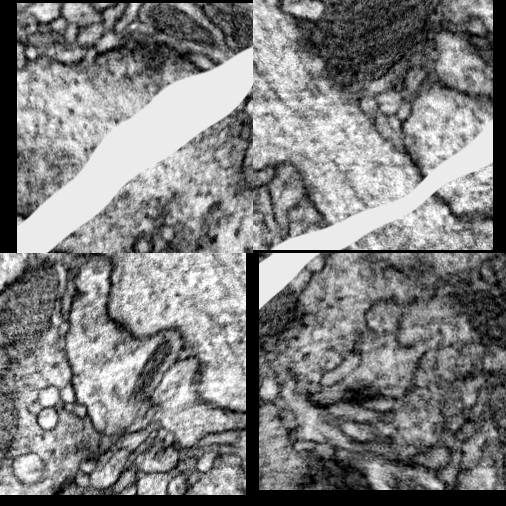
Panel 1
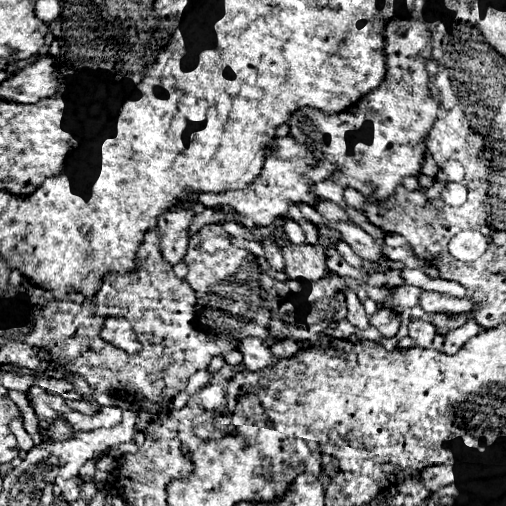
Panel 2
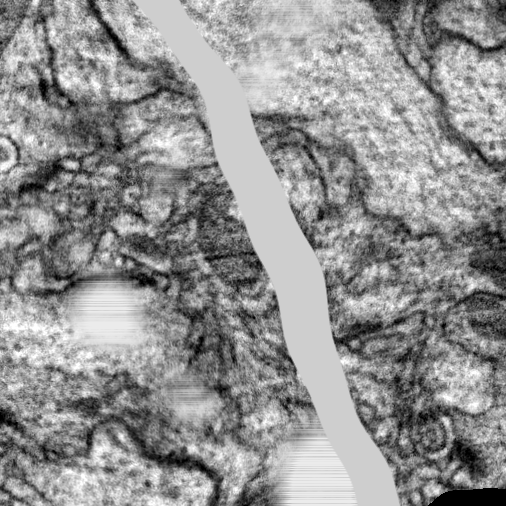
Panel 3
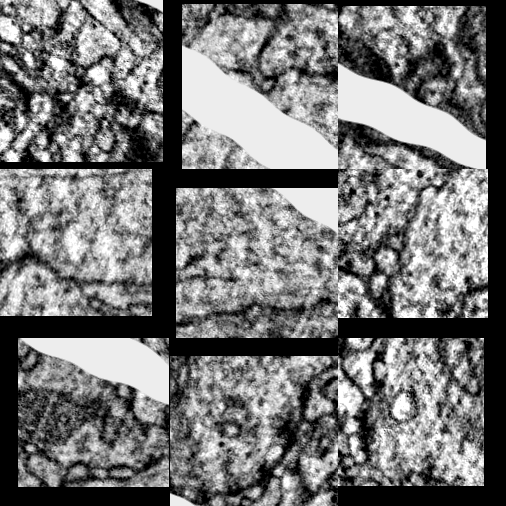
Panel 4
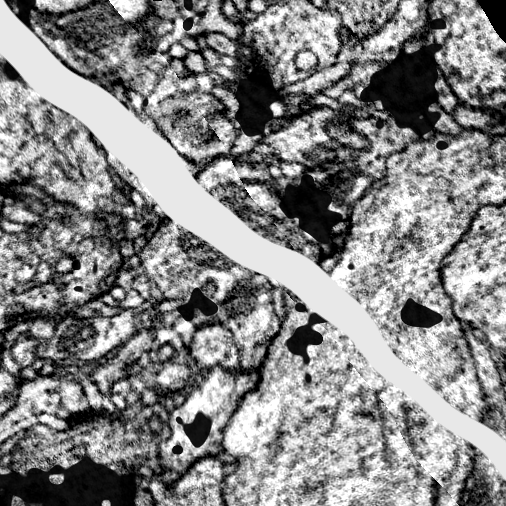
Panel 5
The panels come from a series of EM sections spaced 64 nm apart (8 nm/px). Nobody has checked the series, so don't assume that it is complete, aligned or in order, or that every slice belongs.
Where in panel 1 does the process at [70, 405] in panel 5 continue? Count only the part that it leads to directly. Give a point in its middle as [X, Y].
[78, 10]

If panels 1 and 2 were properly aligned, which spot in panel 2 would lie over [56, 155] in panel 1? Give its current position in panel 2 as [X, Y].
[421, 425]

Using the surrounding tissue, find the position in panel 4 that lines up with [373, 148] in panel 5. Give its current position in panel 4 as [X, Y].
[414, 175]

